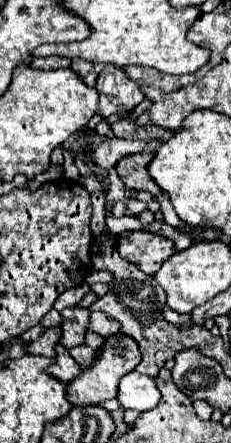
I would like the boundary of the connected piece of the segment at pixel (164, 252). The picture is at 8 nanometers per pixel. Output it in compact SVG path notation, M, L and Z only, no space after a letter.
M124 231L118 235L118 251L120 255L138 265L148 275L154 275L160 265L176 253L176 247L170 239L144 231Z

